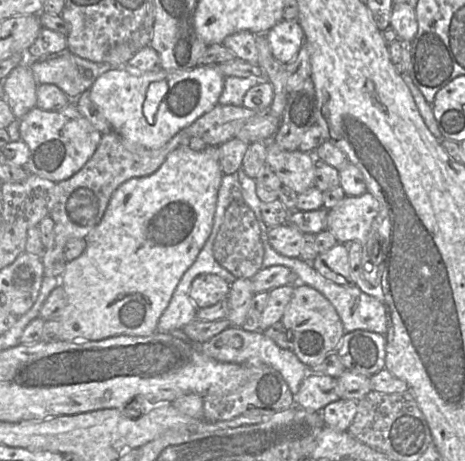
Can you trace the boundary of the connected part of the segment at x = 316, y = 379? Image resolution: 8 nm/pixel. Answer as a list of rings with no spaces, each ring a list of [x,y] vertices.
[[[309,372],[294,395],[294,407],[320,412],[326,405],[340,399],[336,378]]]

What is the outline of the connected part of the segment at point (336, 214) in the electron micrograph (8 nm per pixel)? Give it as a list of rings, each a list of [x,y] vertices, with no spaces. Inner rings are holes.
[[[368,191],[360,196],[345,196],[335,207],[327,212],[327,229],[339,243],[360,241],[367,243],[367,233],[371,229],[373,219],[379,211],[379,202]]]

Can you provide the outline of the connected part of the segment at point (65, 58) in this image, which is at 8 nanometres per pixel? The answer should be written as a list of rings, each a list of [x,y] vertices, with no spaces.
[[[66,50],[34,60],[31,69],[38,85],[54,84],[72,101],[86,92],[103,72],[114,68],[86,60]]]

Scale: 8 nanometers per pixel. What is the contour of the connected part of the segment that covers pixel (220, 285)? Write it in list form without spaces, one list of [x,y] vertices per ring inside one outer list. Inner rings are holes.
[[[200,274],[191,283],[189,295],[198,308],[205,308],[227,298],[230,284],[215,274]]]

